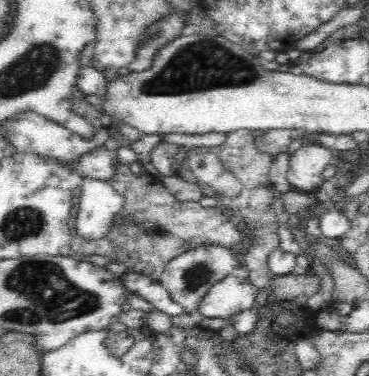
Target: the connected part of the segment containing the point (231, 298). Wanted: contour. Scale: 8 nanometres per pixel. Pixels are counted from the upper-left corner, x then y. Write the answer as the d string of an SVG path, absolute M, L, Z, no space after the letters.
M231 274L205 293L197 305L197 313L204 318L227 320L264 303L260 294L261 289Z

